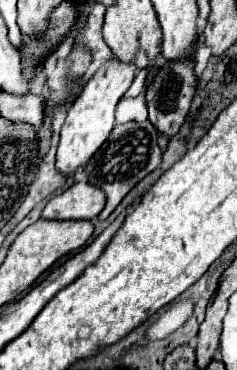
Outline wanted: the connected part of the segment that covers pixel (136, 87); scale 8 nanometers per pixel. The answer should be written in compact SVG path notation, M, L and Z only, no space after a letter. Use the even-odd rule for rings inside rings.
M143 69L135 76L133 83L131 84L125 95L122 97L122 99L128 97L137 97L139 94L145 91L145 81L149 71L149 69Z

